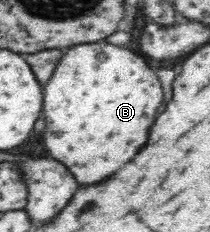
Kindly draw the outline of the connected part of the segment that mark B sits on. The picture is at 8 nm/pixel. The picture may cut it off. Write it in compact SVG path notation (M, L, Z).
M102 42L76 46L64 56L54 78L44 88L44 118L48 120L42 140L50 159L70 170L80 188L94 186L110 180L120 168L132 162L140 150L144 150L162 106L164 93L161 82L140 55L124 47L108 46Z

